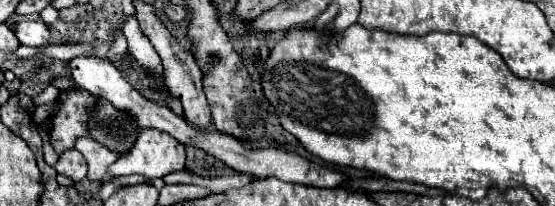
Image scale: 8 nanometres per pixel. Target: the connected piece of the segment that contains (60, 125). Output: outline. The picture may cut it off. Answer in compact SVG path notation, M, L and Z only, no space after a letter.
M64 90L62 96L62 106L58 114L52 116L52 130L50 130L50 140L52 146L58 154L62 154L68 148L74 148L74 142L78 136L84 134L84 110L92 106L96 100L92 94L84 94L84 90Z

